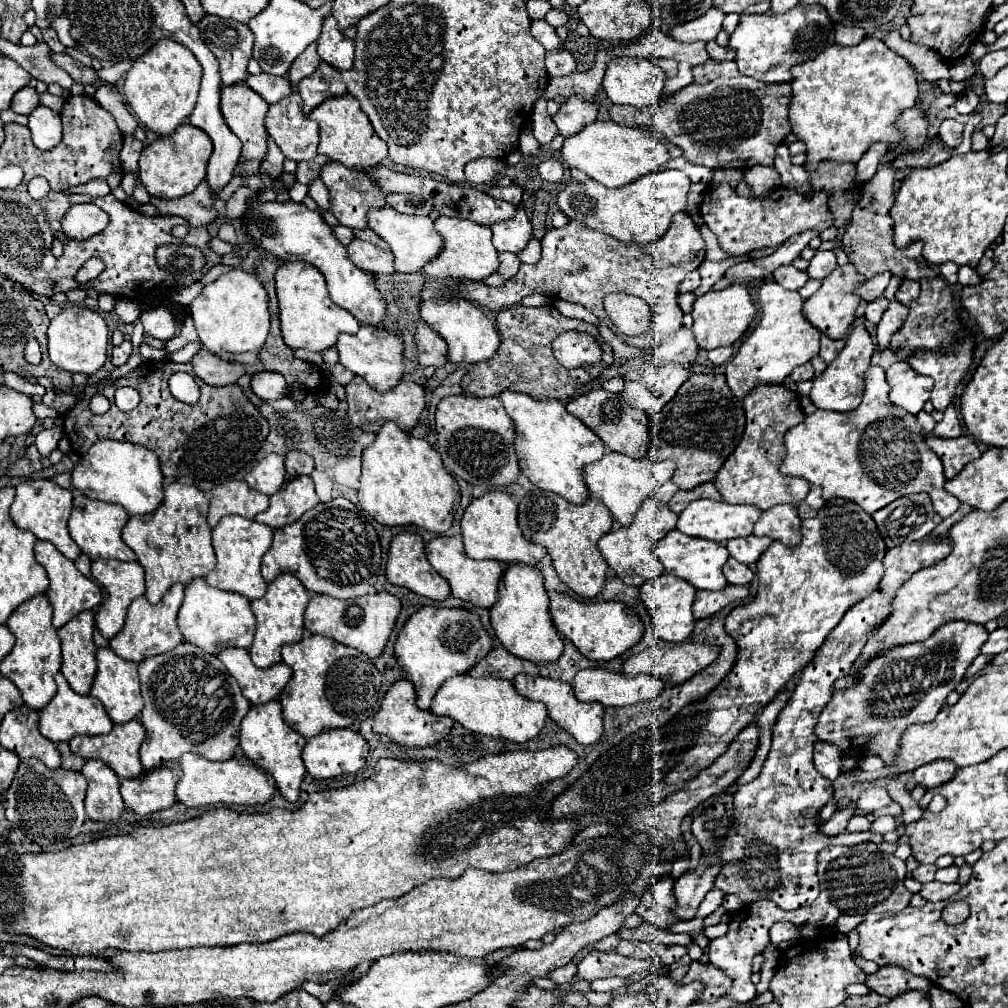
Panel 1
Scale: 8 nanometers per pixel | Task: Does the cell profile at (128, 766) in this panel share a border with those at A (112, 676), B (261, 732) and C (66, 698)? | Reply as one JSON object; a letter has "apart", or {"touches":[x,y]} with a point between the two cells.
{"A":{"touches":[126,722]},"B":"apart","C":{"touches":[93,735]}}

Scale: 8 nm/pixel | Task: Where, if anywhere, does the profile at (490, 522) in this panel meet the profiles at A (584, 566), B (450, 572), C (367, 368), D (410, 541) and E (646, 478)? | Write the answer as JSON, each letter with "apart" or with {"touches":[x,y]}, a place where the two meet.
{"A":{"touches":[523,533]},"B":{"touches":[476,558]},"C":"apart","D":"apart","E":"apart"}

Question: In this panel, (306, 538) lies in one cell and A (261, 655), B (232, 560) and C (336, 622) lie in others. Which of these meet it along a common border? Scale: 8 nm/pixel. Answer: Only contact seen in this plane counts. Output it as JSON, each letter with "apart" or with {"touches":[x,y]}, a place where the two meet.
{"A":{"touches":[296,577]},"B":{"touches":[263,557]},"C":{"touches":[342,598]}}

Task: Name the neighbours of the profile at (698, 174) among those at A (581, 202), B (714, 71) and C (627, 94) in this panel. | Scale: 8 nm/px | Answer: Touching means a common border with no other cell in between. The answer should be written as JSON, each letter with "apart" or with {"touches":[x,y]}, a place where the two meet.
{"A":{"touches":[679,170]},"B":{"touches":[697,164]},"C":"apart"}

